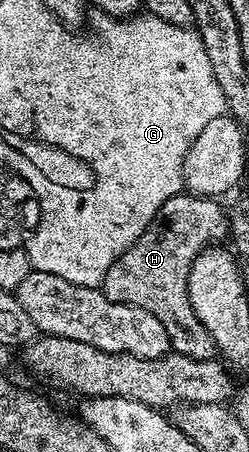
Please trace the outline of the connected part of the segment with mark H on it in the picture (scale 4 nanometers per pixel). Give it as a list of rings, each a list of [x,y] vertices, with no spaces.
[[[181,194],[170,198],[161,208],[159,215],[155,216],[152,224],[137,240],[129,246],[105,274],[102,291],[106,298],[114,302],[123,304],[133,304],[139,308],[144,308],[162,326],[168,335],[168,342],[173,352],[181,352],[184,356],[189,356],[195,360],[215,360],[218,353],[216,344],[208,336],[206,326],[197,324],[196,315],[190,306],[188,297],[188,279],[190,278],[190,266],[199,252],[205,248],[215,245],[217,242],[229,235],[230,216],[223,208],[219,199],[210,196],[194,196],[191,194]]]

